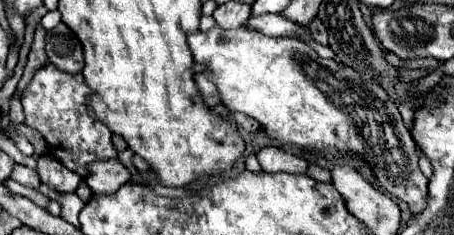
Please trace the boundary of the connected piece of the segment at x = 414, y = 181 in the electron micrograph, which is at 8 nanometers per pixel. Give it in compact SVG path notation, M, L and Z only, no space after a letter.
M242 25L238 29L212 27L208 31L190 31L188 45L196 63L202 63L212 75L212 81L222 97L222 103L230 111L240 111L256 119L274 139L302 149L336 147L338 151L356 151L374 169L378 183L398 199L406 201L414 215L426 209L428 179L418 169L418 151L412 135L402 123L398 107L392 99L378 87L378 81L362 79L354 69L336 63L332 59L322 59L318 53L300 39L292 37L268 37L258 29Z

